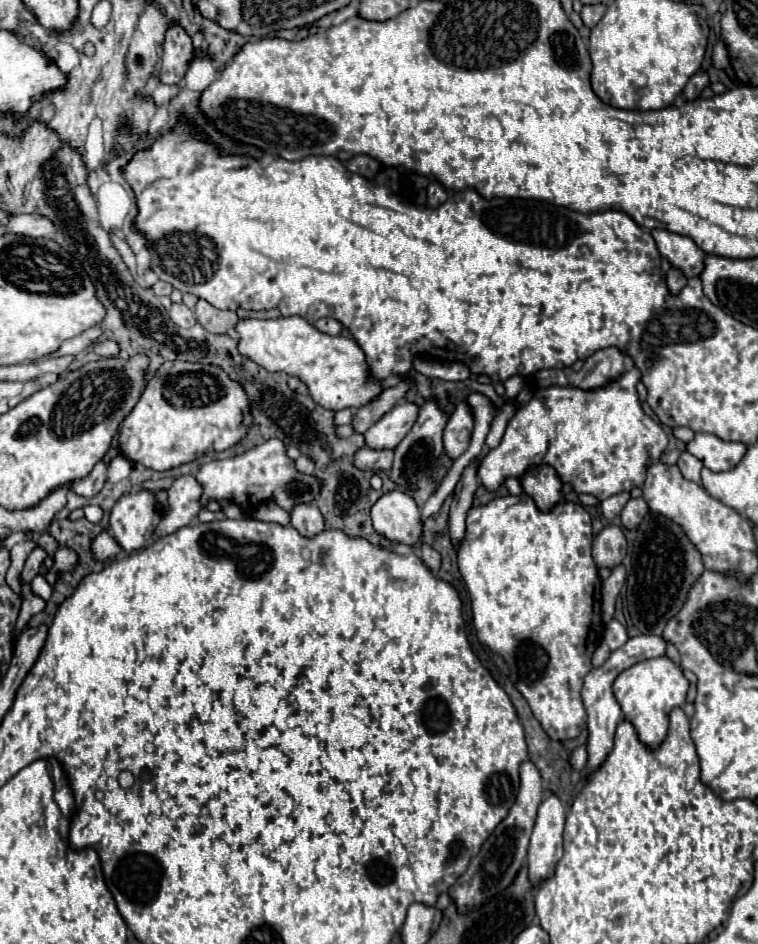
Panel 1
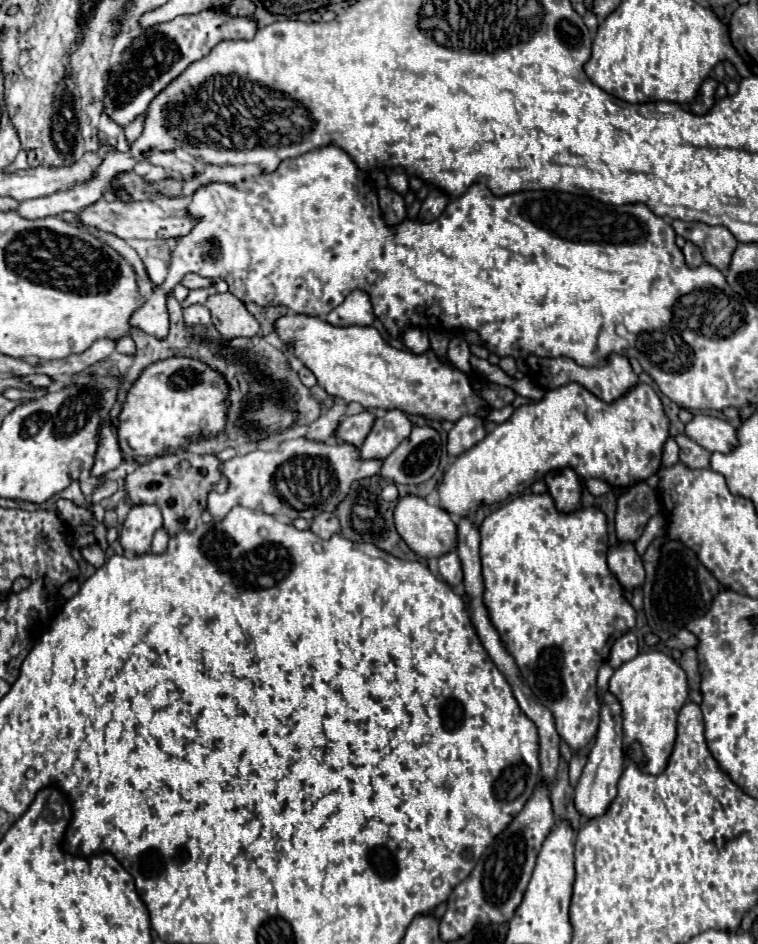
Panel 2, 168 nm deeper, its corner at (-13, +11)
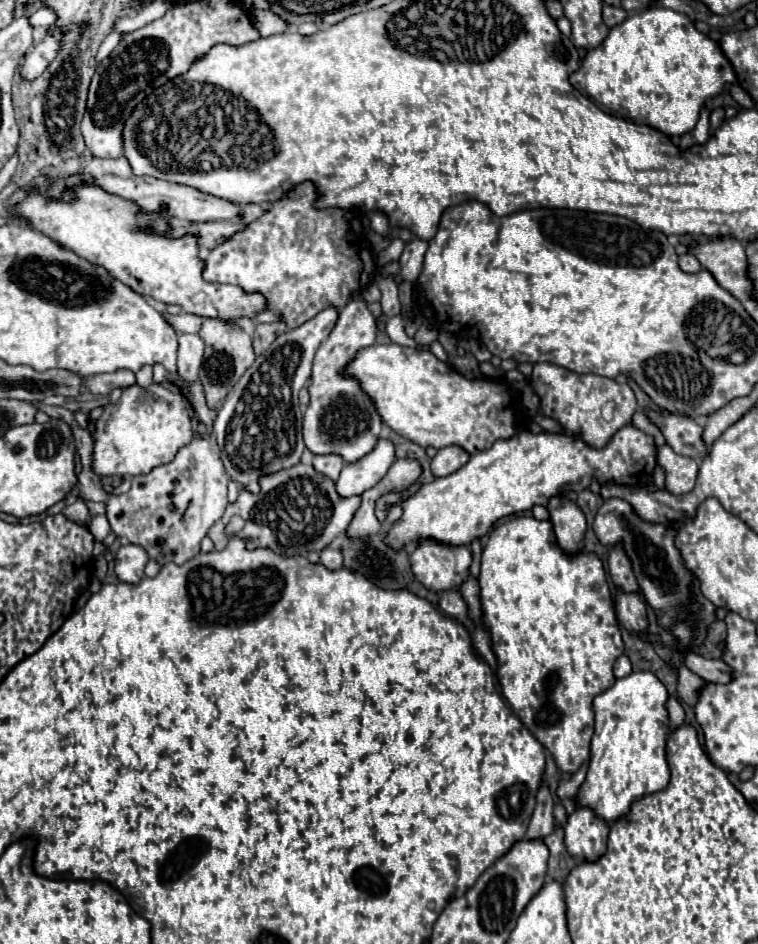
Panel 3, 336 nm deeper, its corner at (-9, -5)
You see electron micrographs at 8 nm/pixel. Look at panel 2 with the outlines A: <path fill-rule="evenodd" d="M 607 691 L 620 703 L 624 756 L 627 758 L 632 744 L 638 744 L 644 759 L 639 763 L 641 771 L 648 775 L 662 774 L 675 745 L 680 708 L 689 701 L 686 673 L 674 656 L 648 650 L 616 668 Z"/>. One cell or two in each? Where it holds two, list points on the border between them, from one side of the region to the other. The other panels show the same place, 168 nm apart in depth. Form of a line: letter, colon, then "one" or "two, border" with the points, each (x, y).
A: one

